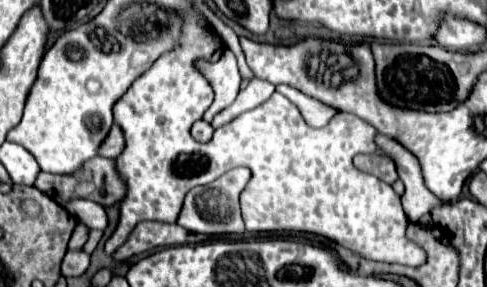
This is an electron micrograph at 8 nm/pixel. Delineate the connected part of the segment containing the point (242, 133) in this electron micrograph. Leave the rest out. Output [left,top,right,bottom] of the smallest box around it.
[106,20,426,266]

